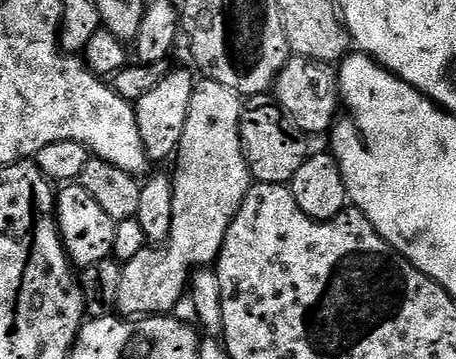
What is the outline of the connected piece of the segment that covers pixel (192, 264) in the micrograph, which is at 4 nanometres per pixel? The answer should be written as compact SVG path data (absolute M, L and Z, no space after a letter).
M204 78L196 82L194 92L190 96L190 108L186 116L186 128L182 132L182 140L180 141L180 149L175 155L176 170L180 174L173 173L171 175L172 186L174 187L174 216L172 217L172 233L169 234L167 242L157 245L155 248L145 248L138 252L138 256L127 259L122 265L122 281L118 283L118 296L114 303L115 309L120 310L119 313L124 316L168 316L173 313L172 310L180 302L180 297L185 297L186 291L190 286L190 275L201 269L208 268L213 265L220 257L220 249L226 240L226 232L230 228L230 224L234 220L234 216L238 216L238 212L242 208L242 204L248 195L250 185L250 175L248 173L248 162L244 159L244 149L242 148L242 140L240 139L240 121L246 109L245 103L240 103L242 96L237 90L226 88L226 84L216 82L213 78Z

